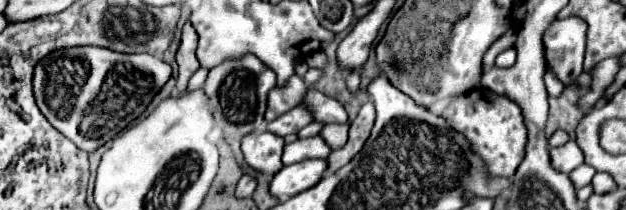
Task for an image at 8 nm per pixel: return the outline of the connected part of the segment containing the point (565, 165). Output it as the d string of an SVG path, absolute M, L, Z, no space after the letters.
M569 140L567 144L563 144L559 148L551 148L551 164L559 172L569 174L571 170L575 170L577 166L583 164L583 152L575 140Z

